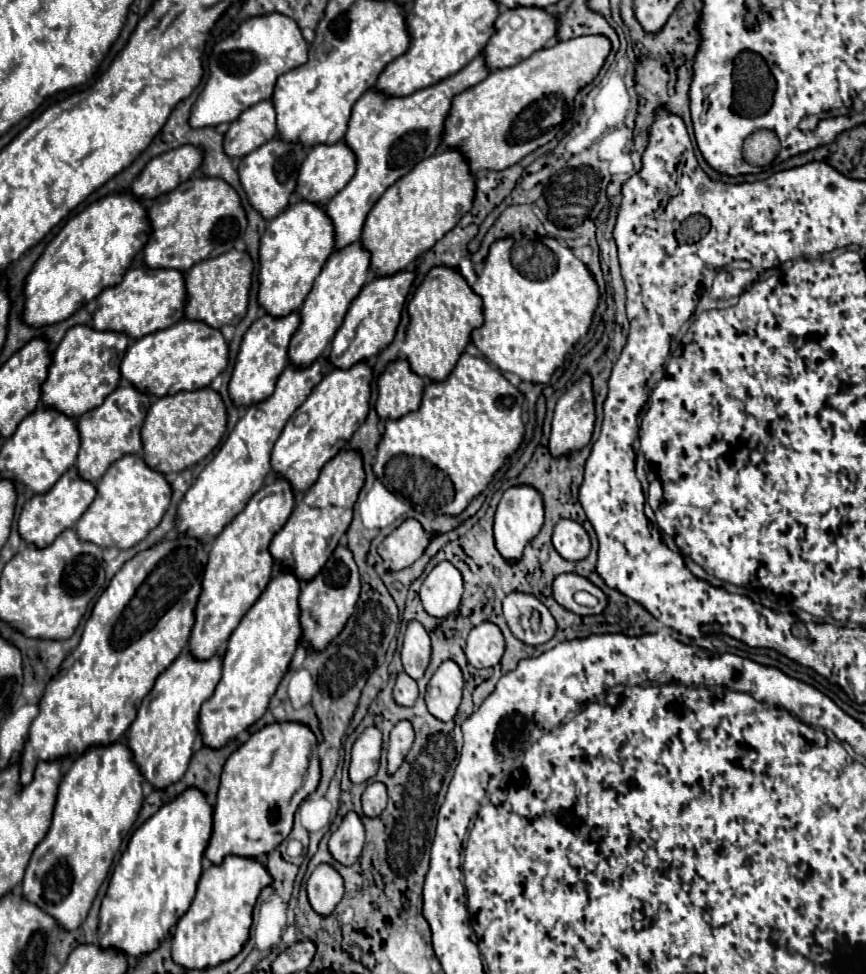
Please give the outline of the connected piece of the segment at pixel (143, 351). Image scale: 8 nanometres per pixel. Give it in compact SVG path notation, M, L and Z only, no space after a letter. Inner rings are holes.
M180 320L170 328L152 332L148 336L132 340L124 362L120 366L122 378L134 384L138 390L146 390L154 396L168 396L182 390L206 388L228 366L228 342L218 328L198 320Z

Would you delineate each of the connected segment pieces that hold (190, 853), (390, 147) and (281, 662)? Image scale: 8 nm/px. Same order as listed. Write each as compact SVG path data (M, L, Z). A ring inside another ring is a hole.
M184 790L132 834L102 900L100 946L114 946L128 956L140 956L170 932L194 900L202 858L212 834L212 814L214 808L202 790Z
M476 56L468 66L464 66L454 76L448 76L428 88L416 90L410 96L388 96L378 88L370 88L352 108L352 118L348 122L348 132L344 136L346 144L354 150L358 158L356 174L352 180L326 204L326 214L334 222L336 248L348 246L362 236L364 222L378 202L378 198L390 188L398 178L408 174L420 160L436 154L444 138L444 122L452 108L452 98L464 90L476 86L490 74L484 56Z
M280 566L276 570L276 576L268 582L266 590L232 632L226 646L222 680L218 682L214 696L202 704L198 718L198 730L208 746L224 746L228 738L234 738L236 734L246 730L266 712L268 702L274 696L302 640L298 606L300 584L302 582L296 578L294 572Z

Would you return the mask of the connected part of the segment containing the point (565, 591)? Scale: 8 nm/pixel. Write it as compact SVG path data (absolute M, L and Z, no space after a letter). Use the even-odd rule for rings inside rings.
M560 574L560 576L556 576L552 590L554 590L554 600L562 608L566 608L566 610L570 610L574 614L580 614L580 616L600 614L606 608L606 596L604 596L604 592L600 588L596 588L592 582L588 582L586 578L578 576L578 574ZM580 590L590 592L592 596L596 596L598 604L594 608L586 608L586 606L576 604L574 602L574 594L580 592Z

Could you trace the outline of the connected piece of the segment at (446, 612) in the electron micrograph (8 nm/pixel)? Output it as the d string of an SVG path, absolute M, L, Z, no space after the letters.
M440 562L424 578L420 600L430 616L446 618L458 610L462 592L464 592L462 574L450 562Z

